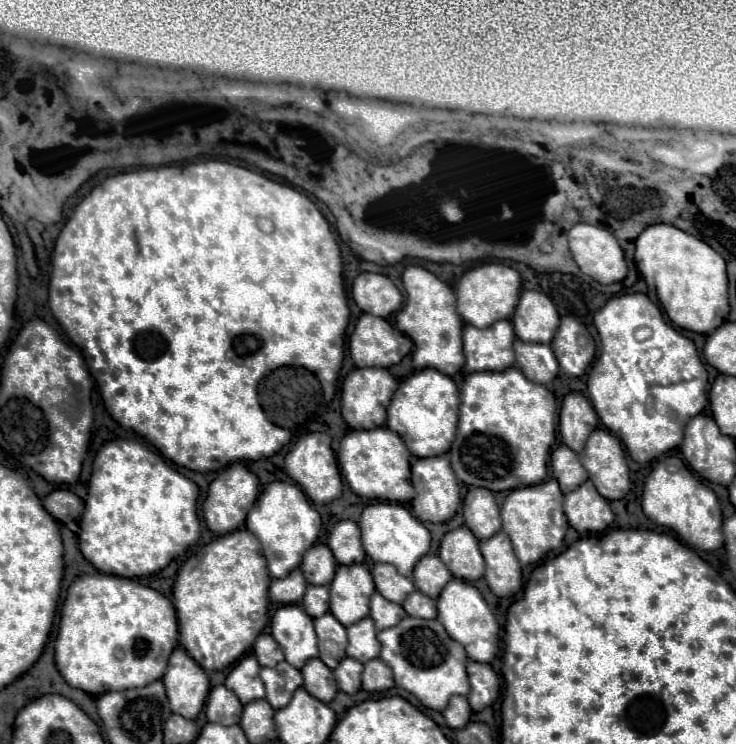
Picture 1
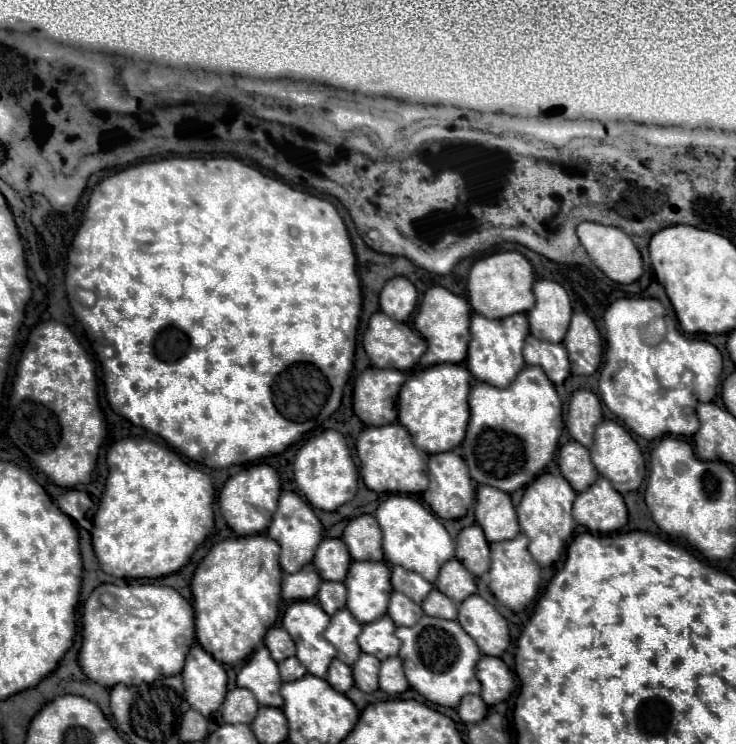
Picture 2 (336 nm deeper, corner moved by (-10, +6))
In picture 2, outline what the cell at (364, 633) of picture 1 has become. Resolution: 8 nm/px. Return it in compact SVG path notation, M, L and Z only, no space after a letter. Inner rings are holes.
M383 616L371 624L363 624L359 646L363 652L373 654L379 660L397 656L401 640L395 636L395 622L389 616Z

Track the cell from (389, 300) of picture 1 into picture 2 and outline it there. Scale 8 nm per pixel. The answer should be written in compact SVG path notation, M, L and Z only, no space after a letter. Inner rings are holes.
M403 276L391 278L379 294L381 310L397 322L405 322L417 304L417 288Z

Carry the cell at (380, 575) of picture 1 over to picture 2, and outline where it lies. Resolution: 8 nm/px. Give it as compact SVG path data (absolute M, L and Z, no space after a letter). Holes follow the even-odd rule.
M393 566L391 584L393 584L393 590L409 596L417 604L421 604L425 600L425 596L433 590L433 584L427 582L427 580L423 580L423 576L419 576L417 572L399 568L399 566Z

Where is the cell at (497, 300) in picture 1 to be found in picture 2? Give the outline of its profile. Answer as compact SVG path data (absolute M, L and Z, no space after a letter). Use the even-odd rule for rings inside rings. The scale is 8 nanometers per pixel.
M497 252L477 260L469 272L469 302L477 314L485 318L505 318L517 312L529 312L535 304L535 296L531 292L535 282L533 266L519 252Z

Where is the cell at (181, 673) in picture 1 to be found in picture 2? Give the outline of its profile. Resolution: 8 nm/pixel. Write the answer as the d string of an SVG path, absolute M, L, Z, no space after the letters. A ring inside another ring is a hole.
M199 644L189 650L181 678L185 686L185 698L193 710L209 718L221 708L227 694L225 668Z

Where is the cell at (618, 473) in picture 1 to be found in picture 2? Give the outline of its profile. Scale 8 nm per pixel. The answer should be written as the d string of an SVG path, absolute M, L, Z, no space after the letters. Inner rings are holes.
M603 420L595 430L595 444L591 448L591 460L601 476L611 480L617 492L625 494L631 490L637 490L643 484L645 478L645 458L637 446L637 442L631 438L631 434L615 420Z

